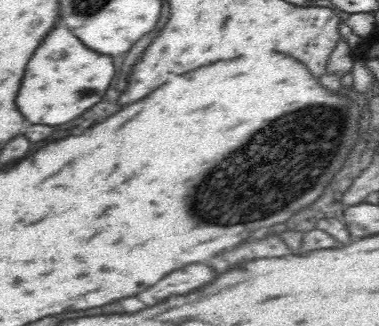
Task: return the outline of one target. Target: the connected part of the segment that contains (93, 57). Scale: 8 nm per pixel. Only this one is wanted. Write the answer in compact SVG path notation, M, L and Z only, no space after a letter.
M55 28L35 52L35 58L31 58L17 104L33 124L65 124L93 108L93 104L99 104L105 98L113 78L115 64L111 56L87 48L67 28Z

